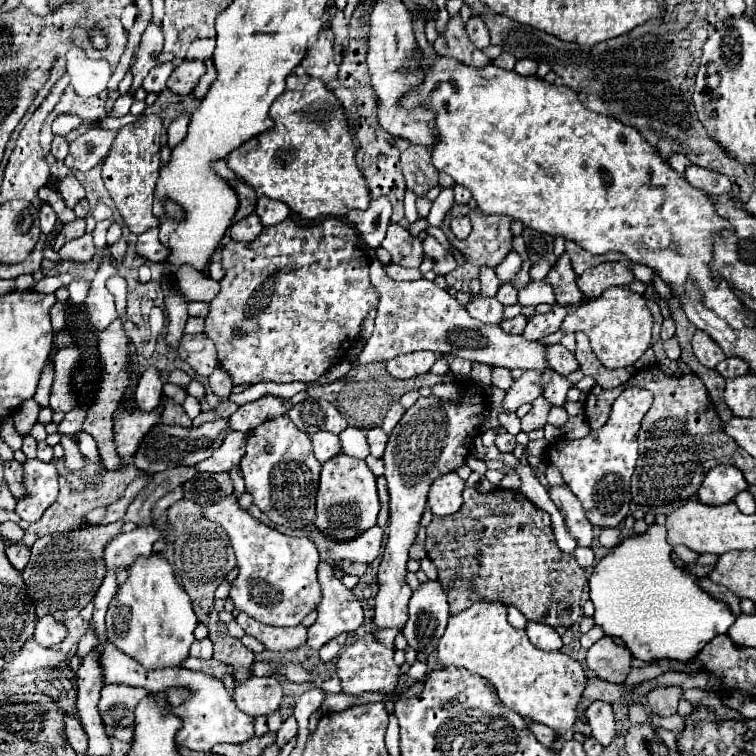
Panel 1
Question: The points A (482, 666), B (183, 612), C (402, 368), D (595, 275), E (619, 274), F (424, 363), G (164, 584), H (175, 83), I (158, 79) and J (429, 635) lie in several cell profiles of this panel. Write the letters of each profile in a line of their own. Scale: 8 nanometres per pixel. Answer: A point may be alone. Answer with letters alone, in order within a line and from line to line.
A
B G
C F
D E
H
I
J

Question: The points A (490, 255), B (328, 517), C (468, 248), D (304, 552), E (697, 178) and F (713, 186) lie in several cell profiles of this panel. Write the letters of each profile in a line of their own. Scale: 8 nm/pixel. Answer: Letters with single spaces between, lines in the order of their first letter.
A C
B
D
E F

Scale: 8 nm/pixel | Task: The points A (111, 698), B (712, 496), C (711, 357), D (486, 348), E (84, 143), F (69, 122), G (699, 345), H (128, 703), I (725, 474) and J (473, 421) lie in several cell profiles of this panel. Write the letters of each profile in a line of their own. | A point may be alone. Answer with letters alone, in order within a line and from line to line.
A H
B I
C G
D
E
F
J

